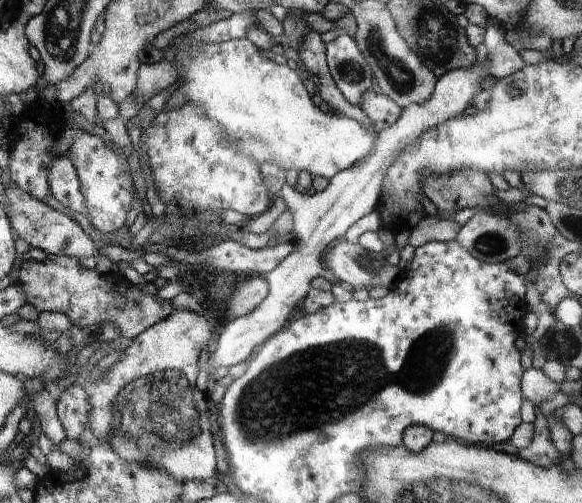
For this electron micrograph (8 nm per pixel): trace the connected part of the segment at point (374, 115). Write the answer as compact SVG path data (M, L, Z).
M372 90L363 96L360 109L378 132L391 127L403 113L403 108L398 107L387 95L377 95Z

